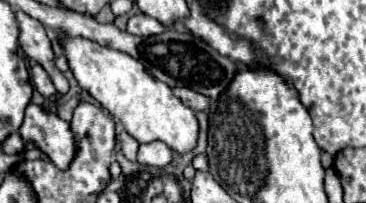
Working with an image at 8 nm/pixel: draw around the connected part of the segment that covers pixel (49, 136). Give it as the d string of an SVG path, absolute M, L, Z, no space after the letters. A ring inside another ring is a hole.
M30 103L26 107L26 117L18 133L26 143L34 143L34 147L60 169L66 169L76 155L76 137L68 123L60 119L58 113L46 111L40 105Z

